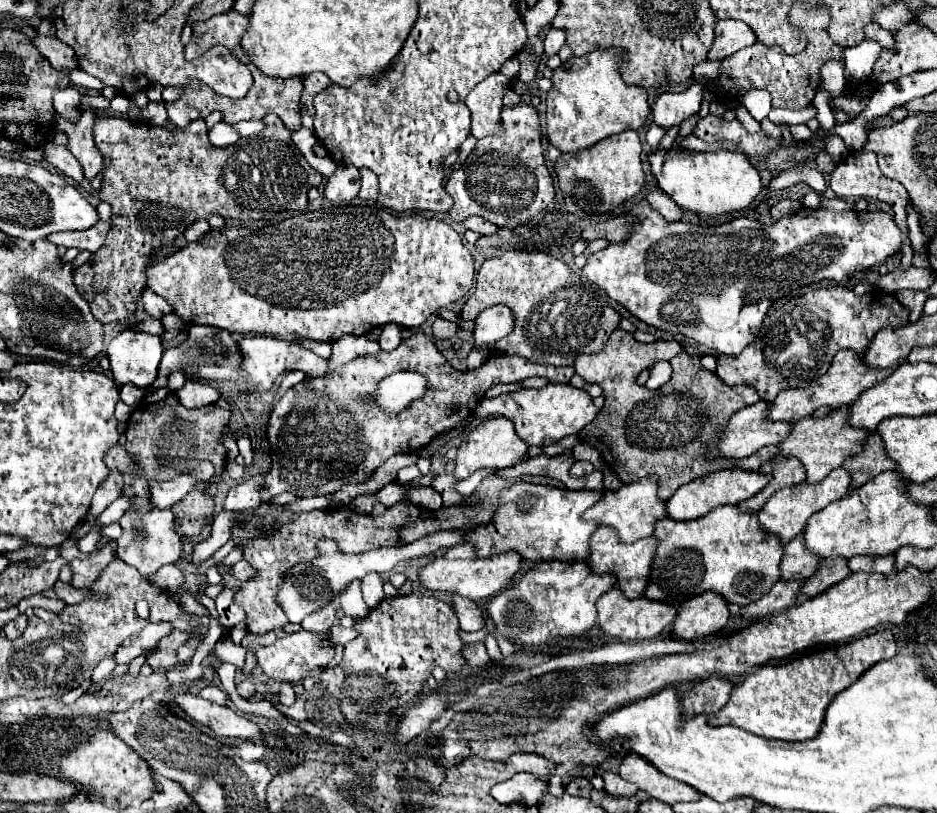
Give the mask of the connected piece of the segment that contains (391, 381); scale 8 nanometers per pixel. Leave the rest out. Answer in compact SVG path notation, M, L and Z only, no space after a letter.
M395 372L379 382L373 402L391 414L405 410L427 390L427 380L417 372Z

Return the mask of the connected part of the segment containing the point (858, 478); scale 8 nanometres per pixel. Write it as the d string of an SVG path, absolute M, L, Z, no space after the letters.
M871 434L863 444L863 452L845 460L843 468L851 474L851 488L859 488L885 470L897 470L897 462L885 456L885 444L879 434Z

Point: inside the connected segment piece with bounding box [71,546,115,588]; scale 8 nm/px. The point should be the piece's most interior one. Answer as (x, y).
(85, 572)

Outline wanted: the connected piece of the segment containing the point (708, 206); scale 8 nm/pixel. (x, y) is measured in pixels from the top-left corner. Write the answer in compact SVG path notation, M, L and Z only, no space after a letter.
M655 150L647 156L659 188L685 210L697 214L725 214L747 208L761 192L761 178L743 152L691 152L691 150Z

